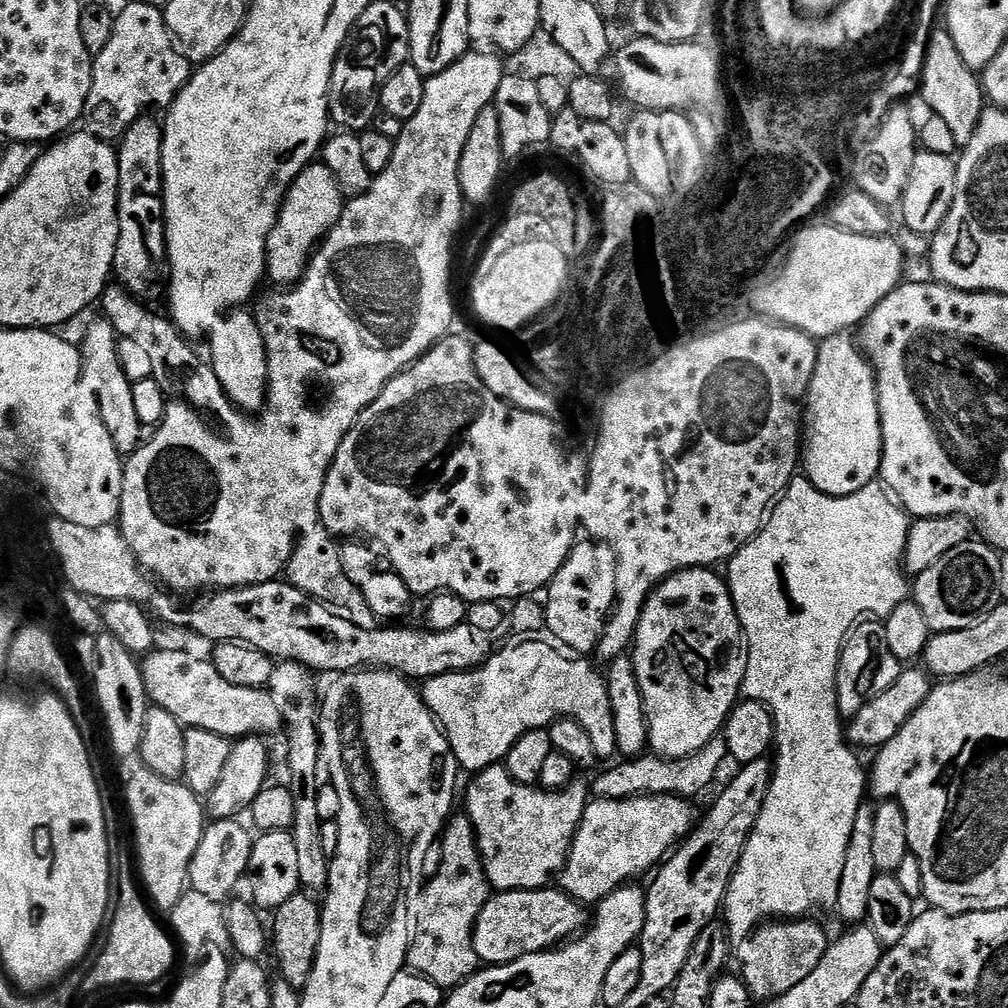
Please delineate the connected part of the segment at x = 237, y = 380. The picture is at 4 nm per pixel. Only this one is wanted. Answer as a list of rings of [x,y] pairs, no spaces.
[[[232,310],[212,328],[212,361],[210,367],[224,388],[224,395],[237,404],[244,414],[256,414],[268,399],[268,351],[256,325],[256,317],[248,310]]]

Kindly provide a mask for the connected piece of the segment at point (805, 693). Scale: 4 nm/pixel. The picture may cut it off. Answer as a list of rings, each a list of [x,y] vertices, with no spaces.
[[[797,474],[788,483],[788,491],[779,497],[774,511],[767,517],[763,528],[756,537],[736,551],[735,556],[727,561],[728,576],[726,583],[732,601],[736,603],[736,616],[740,626],[744,629],[746,647],[748,650],[748,665],[744,675],[743,695],[750,700],[756,700],[767,707],[769,712],[780,712],[784,716],[784,744],[792,748],[788,756],[800,756],[800,784],[784,784],[784,816],[780,816],[780,828],[757,828],[750,834],[748,845],[748,860],[740,860],[732,881],[728,883],[728,892],[724,895],[722,905],[722,920],[726,925],[729,937],[739,942],[751,936],[761,924],[773,918],[804,918],[809,914],[816,914],[819,908],[835,909],[838,898],[838,886],[842,882],[842,862],[846,862],[846,846],[850,842],[850,834],[854,830],[856,815],[860,813],[866,796],[866,772],[860,769],[860,760],[851,752],[849,741],[846,739],[846,728],[842,723],[840,703],[836,697],[836,671],[840,665],[840,651],[844,649],[844,642],[848,639],[853,628],[856,627],[863,612],[873,612],[873,617],[886,618],[901,604],[909,599],[910,580],[905,571],[905,548],[910,527],[910,517],[891,495],[879,483],[867,484],[849,496],[828,496],[819,492],[809,482],[807,476]]]

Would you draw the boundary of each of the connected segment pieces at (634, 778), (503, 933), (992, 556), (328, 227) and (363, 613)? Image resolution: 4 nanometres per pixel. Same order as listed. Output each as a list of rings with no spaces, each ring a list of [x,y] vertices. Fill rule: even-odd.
[[[717,738],[697,752],[669,760],[655,754],[625,759],[617,768],[608,768],[596,781],[591,781],[590,792],[598,800],[628,800],[638,796],[680,796],[692,798],[696,788],[704,788],[715,781],[721,756],[726,752],[723,739]]]
[[[553,888],[499,891],[489,897],[479,915],[474,936],[475,952],[483,963],[490,966],[508,964],[527,953],[549,951],[577,935],[589,923],[589,911],[579,901]]]
[[[969,538],[964,544],[942,554],[929,569],[915,577],[914,599],[916,605],[922,610],[922,614],[926,614],[926,622],[933,633],[973,628],[975,624],[980,624],[1002,603],[1000,595],[1000,579],[1002,578],[1000,558],[1001,553],[993,548],[991,544],[981,542],[976,538]]]
[[[313,162],[303,168],[298,178],[288,187],[288,195],[280,208],[280,217],[268,239],[266,274],[276,286],[295,286],[304,278],[314,249],[332,231],[344,213],[346,197],[341,192],[334,174],[323,162]]]
[[[317,526],[301,535],[297,545],[292,550],[286,569],[287,583],[314,598],[319,604],[324,604],[334,612],[339,612],[354,626],[362,626],[362,630],[374,630],[378,627],[375,614],[366,606],[366,598],[354,582],[350,582],[348,572],[344,569],[344,557],[341,549],[336,548],[337,541],[323,527]]]

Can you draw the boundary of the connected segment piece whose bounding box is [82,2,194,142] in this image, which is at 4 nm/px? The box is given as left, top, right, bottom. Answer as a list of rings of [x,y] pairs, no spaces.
[[[131,2],[126,6],[126,10],[116,17],[114,34],[110,34],[110,43],[107,44],[106,50],[98,53],[92,61],[92,85],[84,107],[83,127],[100,140],[119,141],[132,123],[153,111],[151,108],[171,108],[193,71],[193,65],[181,54],[172,35],[168,33],[163,11],[154,6],[146,6],[142,2]]]

